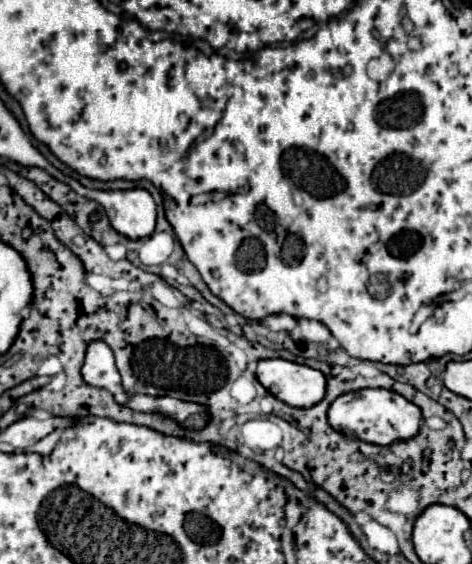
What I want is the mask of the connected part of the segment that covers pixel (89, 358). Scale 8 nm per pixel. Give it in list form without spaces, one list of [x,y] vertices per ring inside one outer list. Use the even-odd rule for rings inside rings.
[[[100,340],[92,342],[88,346],[84,368],[82,368],[84,382],[92,386],[104,386],[108,392],[112,392],[112,374],[118,374],[114,366],[112,350]]]

